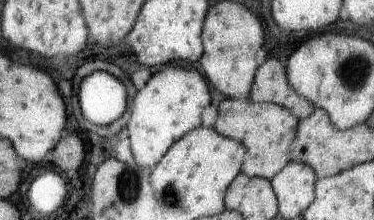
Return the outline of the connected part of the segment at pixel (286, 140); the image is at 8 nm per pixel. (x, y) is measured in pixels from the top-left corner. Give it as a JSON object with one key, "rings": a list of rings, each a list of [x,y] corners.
{"rings":[[[227,98],[220,103],[218,111],[214,129],[220,135],[236,140],[246,148],[243,174],[271,180],[290,163],[290,146],[295,138],[299,120],[285,107],[275,103],[256,103],[250,98]]]}

